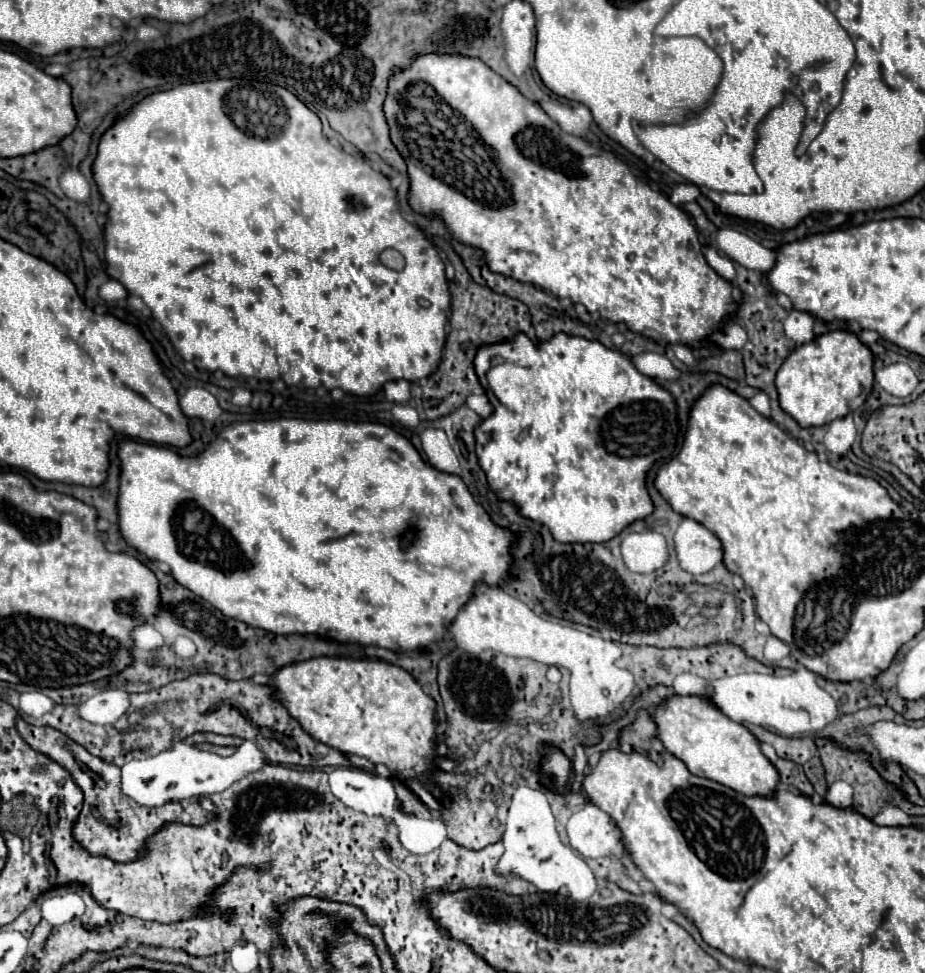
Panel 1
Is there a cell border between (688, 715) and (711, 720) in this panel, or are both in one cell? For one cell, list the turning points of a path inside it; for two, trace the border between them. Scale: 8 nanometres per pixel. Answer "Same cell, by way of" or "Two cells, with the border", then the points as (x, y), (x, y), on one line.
Same cell, by way of (697, 723)

